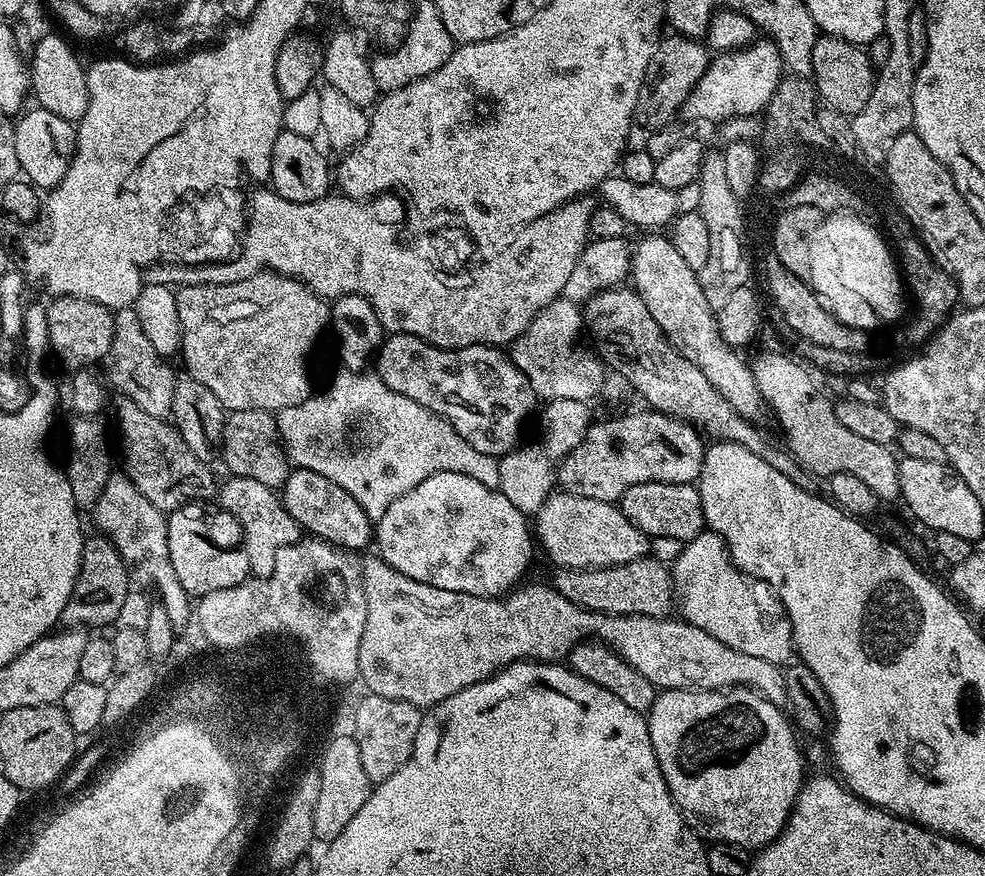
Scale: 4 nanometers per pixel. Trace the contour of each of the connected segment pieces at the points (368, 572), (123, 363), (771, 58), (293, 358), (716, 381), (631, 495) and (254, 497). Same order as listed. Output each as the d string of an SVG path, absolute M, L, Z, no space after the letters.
M372 554L368 561L365 559L362 565L366 622L362 630L362 642L358 646L358 676L361 681L364 679L368 687L365 689L374 696L410 702L415 708L427 710L458 694L458 690L466 686L489 680L493 674L510 664L521 660L560 662L575 644L595 638L607 648L614 649L657 690L691 688L701 692L718 692L722 688L743 686L765 696L772 704L784 706L788 703L781 665L766 662L766 658L742 654L742 650L730 650L730 646L718 642L718 638L706 634L706 630L698 630L698 626L683 618L672 620L663 616L611 616L605 612L592 612L562 598L562 594L558 594L558 590L548 582L525 583L505 595L493 598L426 586L406 578L406 574L398 574L398 570L391 568L376 554Z
M135 307L118 308L114 312L114 338L112 345L106 357L106 365L108 364L107 379L112 379L111 387L117 388L120 394L128 397L137 403L142 410L146 410L147 414L152 414L160 417L171 417L172 403L174 402L174 386L178 379L177 373L172 373L172 368L165 357L160 356L154 346L150 344L150 339L146 338L146 334L142 332L141 319L138 318Z
M760 38L735 52L719 53L698 78L698 82L680 105L679 115L688 120L720 120L726 122L738 116L755 117L770 104L776 88L785 75L784 59L770 38Z
M259 272L242 282L192 284L176 292L181 323L179 351L184 356L187 375L214 393L225 409L266 410L279 414L282 409L298 406L314 395L308 359L330 324L330 304L301 280L278 272Z
M644 234L631 249L630 284L634 291L646 302L646 310L650 310L650 318L658 322L664 331L668 343L682 354L710 381L710 386L742 414L742 418L756 422L760 415L765 415L766 408L760 398L760 391L752 373L752 364L744 361L739 351L729 348L718 330L716 312L706 302L702 294L700 277L684 259L674 250L671 239L664 234Z
M638 482L638 486L630 486L620 495L618 507L631 524L650 538L678 538L687 542L706 528L700 489L695 483Z
M232 476L221 483L218 488L218 501L240 523L244 531L242 547L246 558L254 566L260 566L263 560L272 562L279 548L286 547L301 539L302 529L290 518L283 499L273 489L262 486L262 482L254 482L254 478Z

